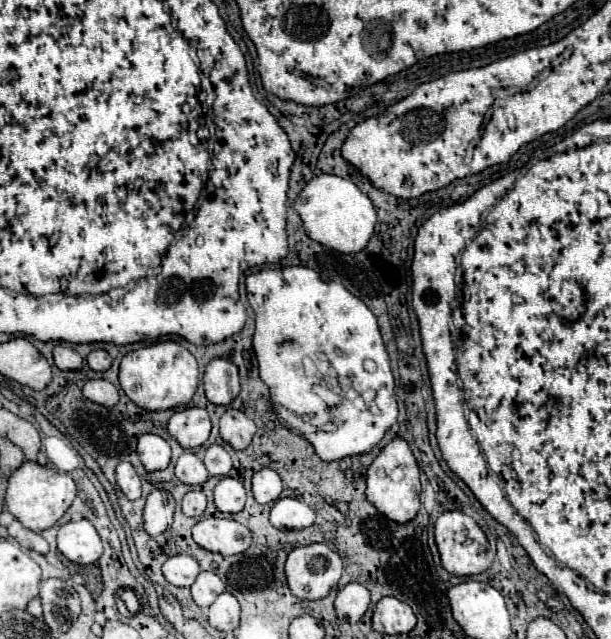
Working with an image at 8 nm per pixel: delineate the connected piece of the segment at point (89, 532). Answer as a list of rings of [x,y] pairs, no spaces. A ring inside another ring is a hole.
[[[89,520],[67,522],[57,532],[59,552],[75,564],[93,564],[103,554],[101,538]]]

